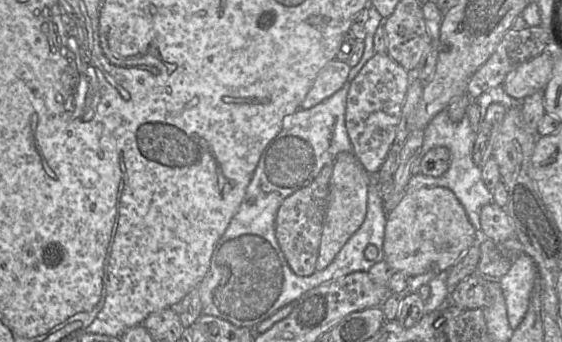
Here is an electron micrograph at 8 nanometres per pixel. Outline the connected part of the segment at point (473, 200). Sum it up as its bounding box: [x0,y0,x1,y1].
[406,110,494,238]

